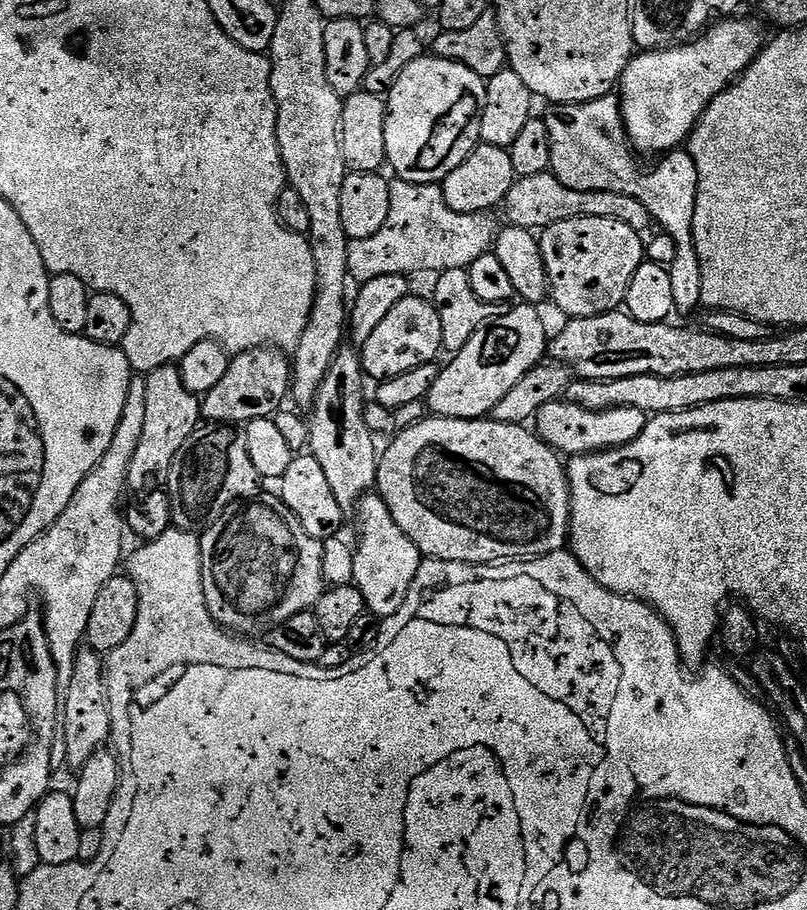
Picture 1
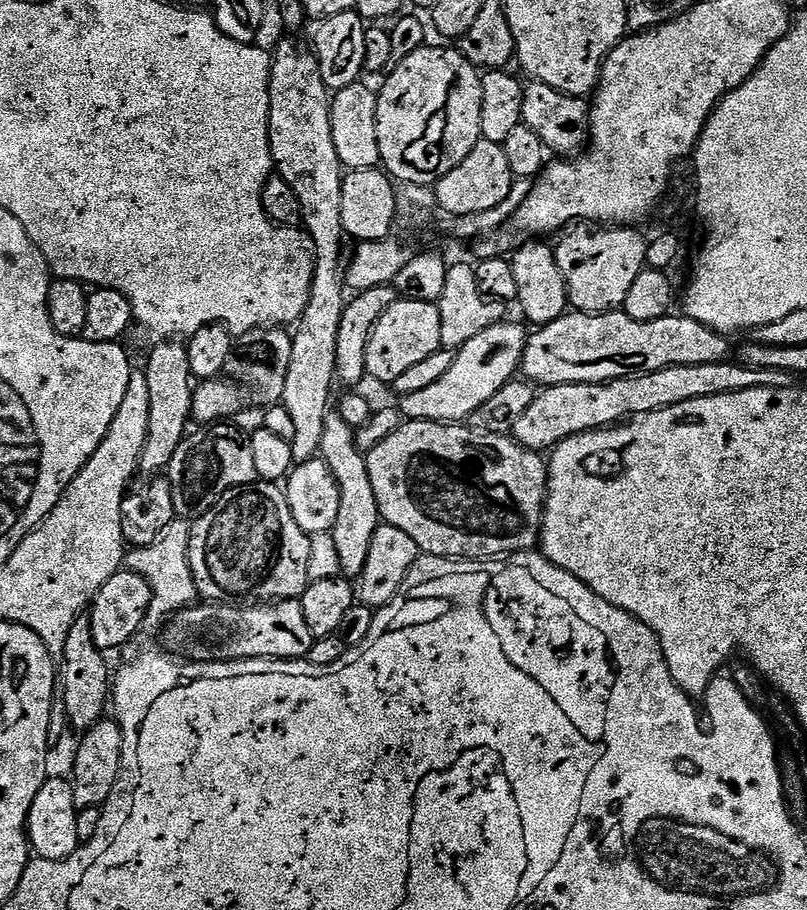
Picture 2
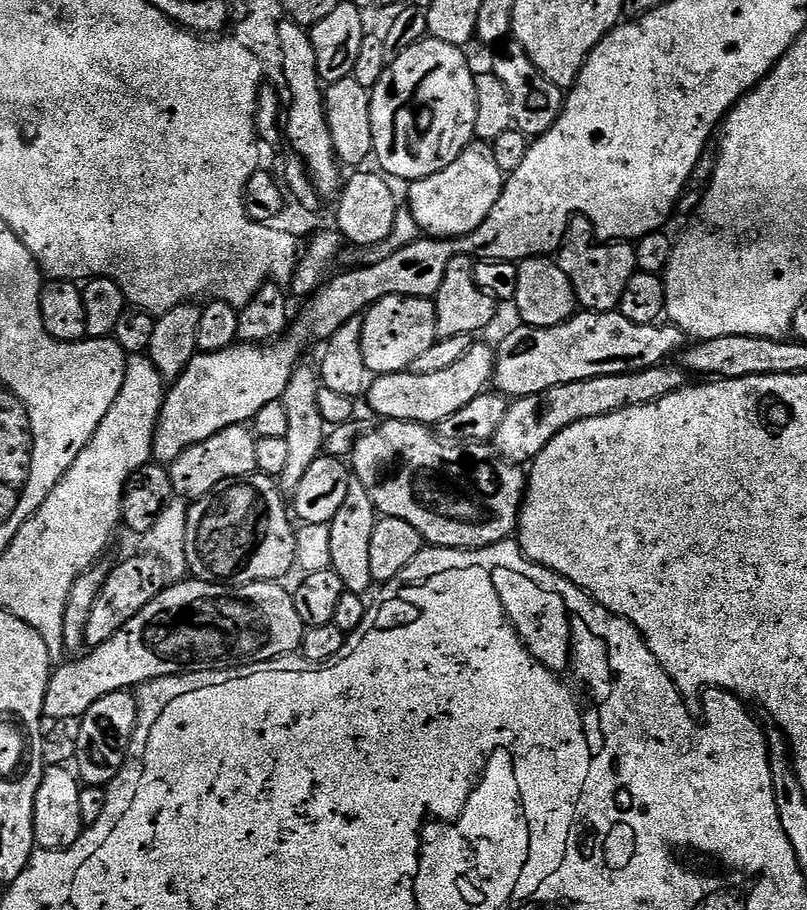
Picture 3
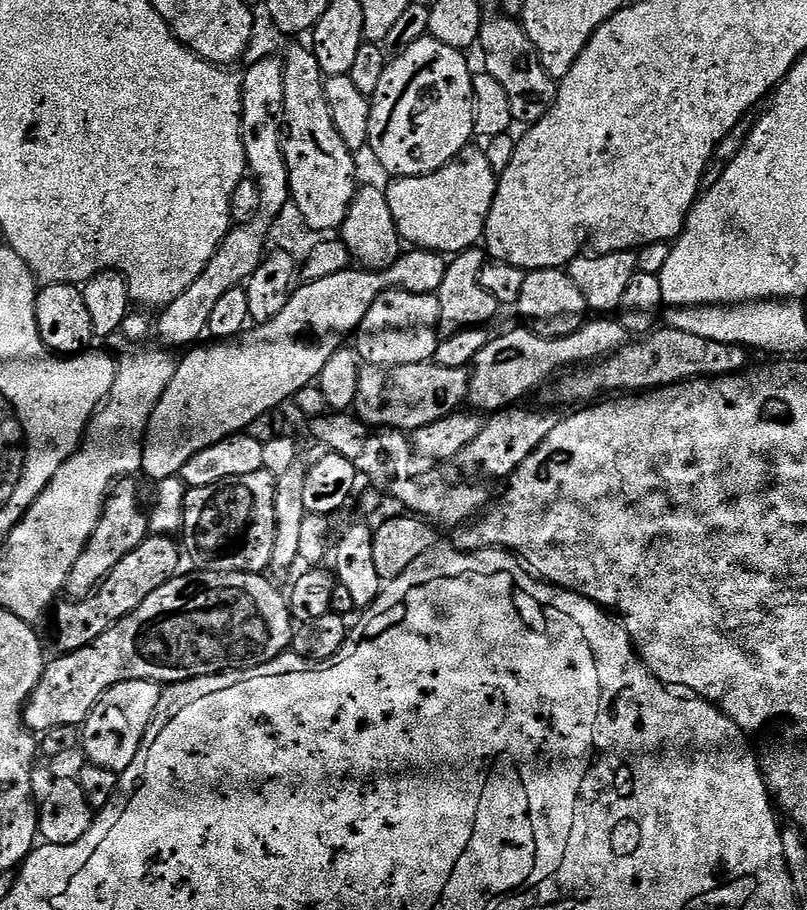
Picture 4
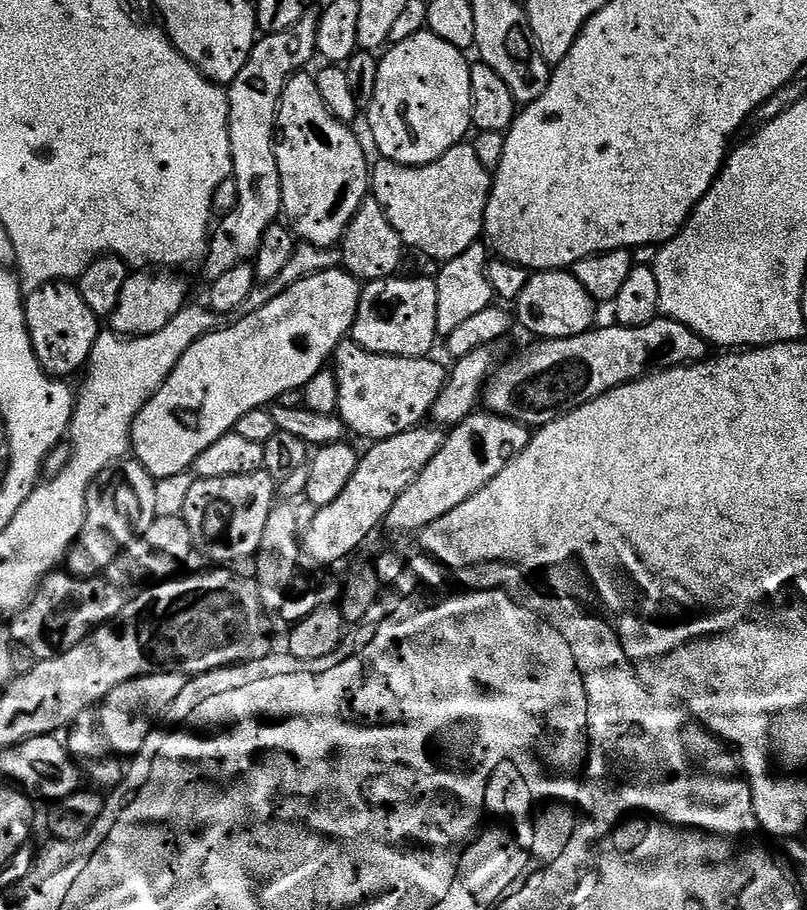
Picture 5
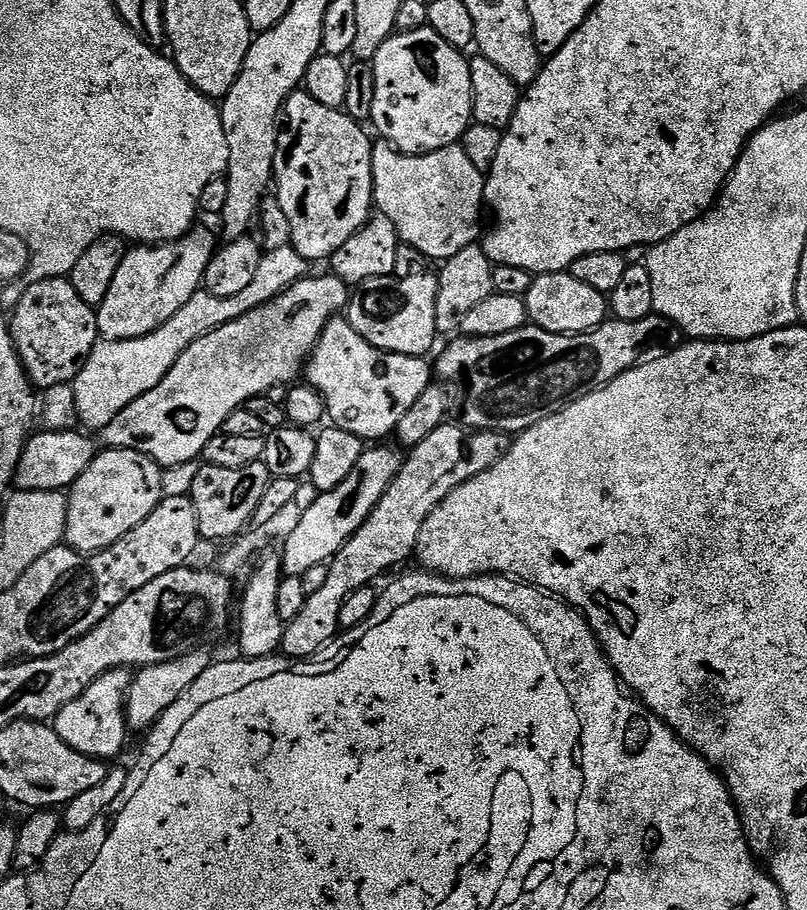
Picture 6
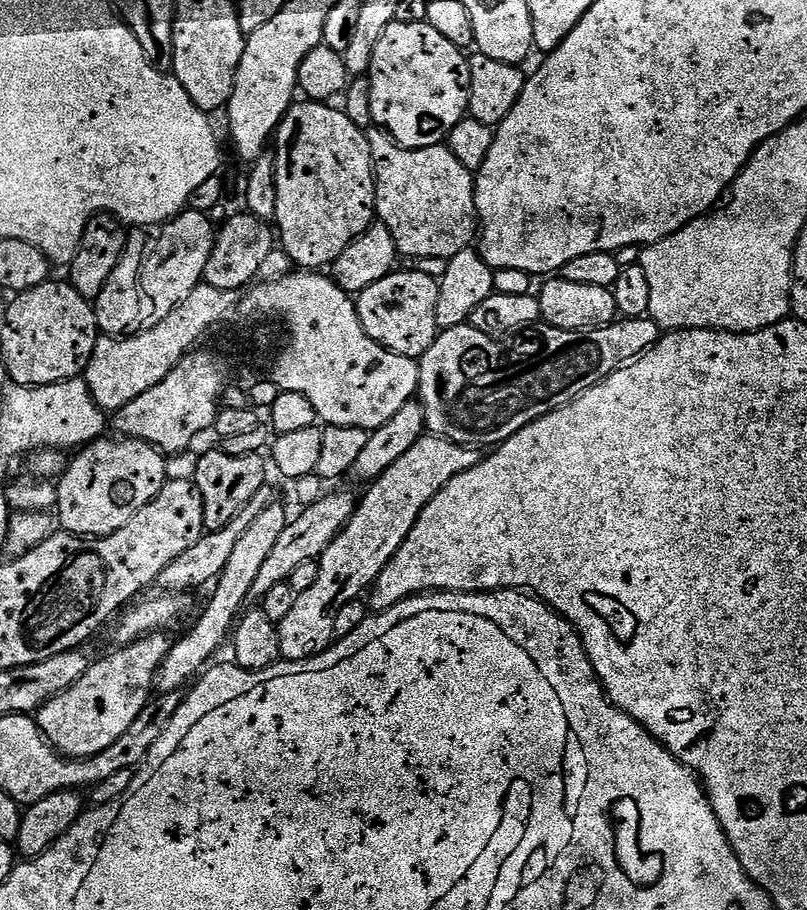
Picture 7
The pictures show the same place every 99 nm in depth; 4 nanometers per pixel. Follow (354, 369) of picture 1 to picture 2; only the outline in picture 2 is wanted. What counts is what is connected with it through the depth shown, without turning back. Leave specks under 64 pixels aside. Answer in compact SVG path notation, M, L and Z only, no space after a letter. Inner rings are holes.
M329 411L326 430L322 430L322 446L319 455L330 466L336 481L340 483L338 518L331 533L338 550L341 573L348 578L358 578L366 570L366 558L370 558L370 542L381 526L378 498L374 498L374 486L370 486L370 474L365 453L356 448L356 432L340 417L339 411Z

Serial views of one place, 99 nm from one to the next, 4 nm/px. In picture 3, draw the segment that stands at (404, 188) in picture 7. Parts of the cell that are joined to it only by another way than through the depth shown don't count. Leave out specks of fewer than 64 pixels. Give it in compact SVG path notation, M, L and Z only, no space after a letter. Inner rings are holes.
M473 139L472 143L466 146L466 150L462 150L462 154L458 154L458 158L454 162L450 162L450 166L446 166L446 170L438 170L438 174L430 174L421 180L411 181L407 185L406 203L413 212L414 220L420 227L421 233L432 238L469 236L471 232L478 230L478 226L482 226L482 222L486 222L490 210L494 210L504 189L505 179L506 174L498 167L491 143L487 140Z

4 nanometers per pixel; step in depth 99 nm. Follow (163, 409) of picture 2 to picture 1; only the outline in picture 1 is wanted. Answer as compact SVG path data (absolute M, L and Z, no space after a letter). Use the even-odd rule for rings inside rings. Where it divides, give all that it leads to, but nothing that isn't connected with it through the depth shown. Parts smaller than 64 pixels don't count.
M167 364L158 370L147 373L144 376L144 381L146 382L146 423L142 426L142 438L138 442L138 450L134 450L134 458L130 458L127 483L127 487L131 491L133 488L134 491L138 492L137 494L143 493L145 490L155 489L167 481L170 466L174 462L178 450L182 450L182 446L186 446L186 438L193 436L202 424L201 397L186 390L186 386L182 382L182 374L176 364Z

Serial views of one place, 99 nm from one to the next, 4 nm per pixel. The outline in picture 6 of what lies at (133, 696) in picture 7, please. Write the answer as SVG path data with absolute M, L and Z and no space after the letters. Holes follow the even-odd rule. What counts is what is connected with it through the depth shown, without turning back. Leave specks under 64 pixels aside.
M126 668L110 670L106 674L102 674L102 678L95 680L77 700L62 706L60 713L54 717L54 727L58 738L62 738L62 742L66 742L66 746L70 746L82 754L94 756L96 759L105 762L111 761L111 756L116 756L123 750L124 739L130 735L128 721L124 714L124 706L128 703L128 691L132 685L132 677L133 673Z

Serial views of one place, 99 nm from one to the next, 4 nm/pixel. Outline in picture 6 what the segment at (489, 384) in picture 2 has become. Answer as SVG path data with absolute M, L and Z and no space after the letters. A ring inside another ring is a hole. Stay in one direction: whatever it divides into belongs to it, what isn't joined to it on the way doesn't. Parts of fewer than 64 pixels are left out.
M333 318L322 330L316 351L306 365L306 380L324 399L327 419L335 427L350 430L350 434L365 442L380 442L383 441L380 440L383 436L391 437L395 433L398 422L402 422L406 415L406 410L410 410L410 406L418 402L422 390L426 390L433 383L434 372L428 362L419 356L396 356L392 352L384 352L366 342L366 338L362 338L362 334L358 334L358 330L354 330L346 318Z

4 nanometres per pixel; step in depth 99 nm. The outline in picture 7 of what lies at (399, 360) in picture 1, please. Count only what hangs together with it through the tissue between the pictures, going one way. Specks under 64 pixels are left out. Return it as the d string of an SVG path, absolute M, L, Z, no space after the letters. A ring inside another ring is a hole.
M393 270L386 278L382 278L382 282L374 282L374 286L359 293L356 309L370 338L394 354L419 358L426 354L426 350L430 350L438 335L436 311L440 286L435 275L400 271Z

